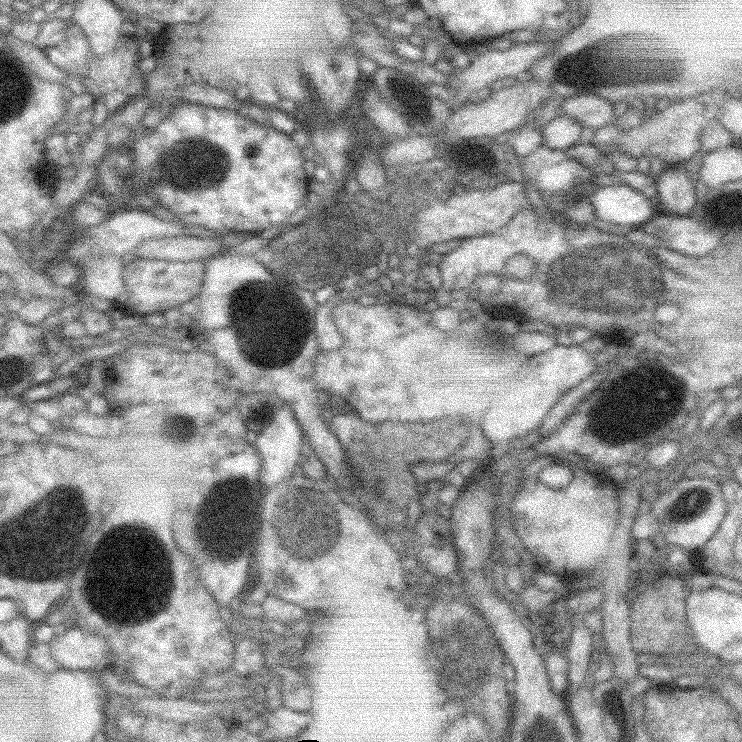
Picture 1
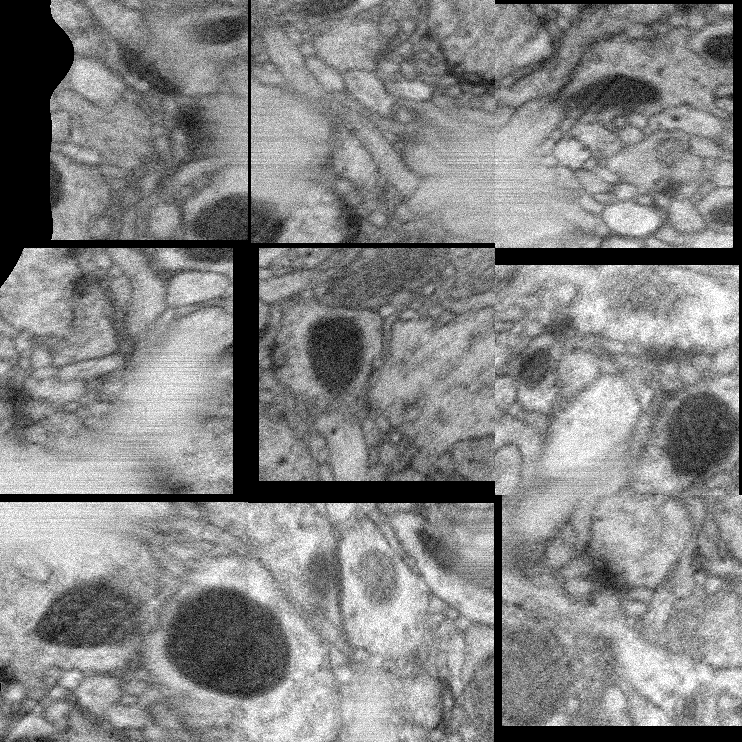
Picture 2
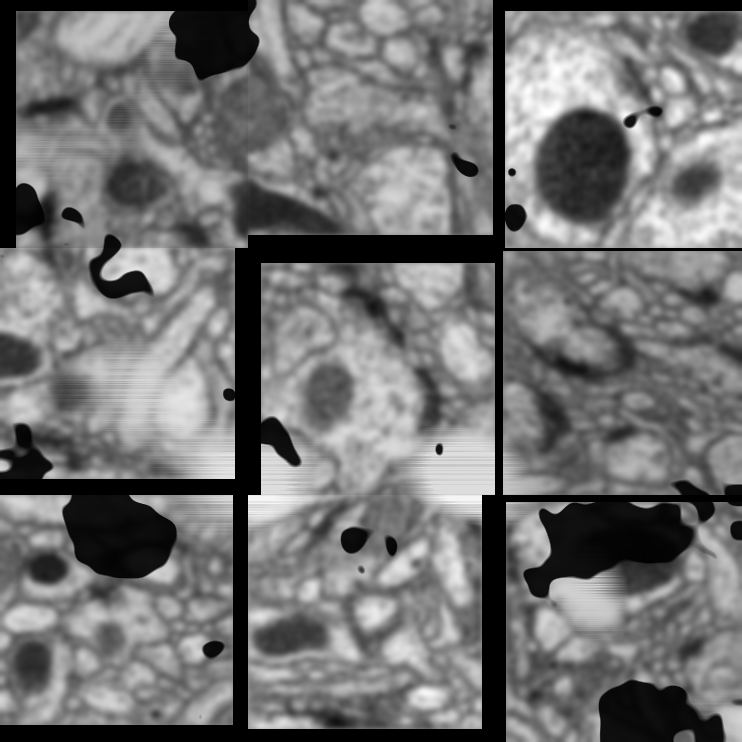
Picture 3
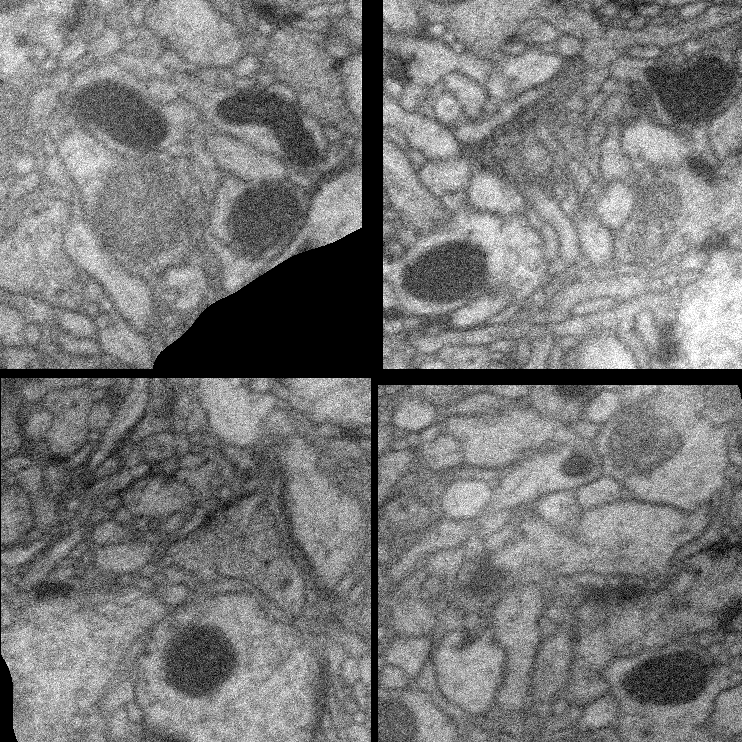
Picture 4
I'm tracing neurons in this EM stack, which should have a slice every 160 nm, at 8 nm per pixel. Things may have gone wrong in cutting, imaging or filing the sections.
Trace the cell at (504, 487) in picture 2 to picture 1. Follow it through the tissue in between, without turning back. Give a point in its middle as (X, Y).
(378, 458)

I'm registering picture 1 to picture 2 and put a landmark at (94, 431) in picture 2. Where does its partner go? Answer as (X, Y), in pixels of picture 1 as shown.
(77, 362)

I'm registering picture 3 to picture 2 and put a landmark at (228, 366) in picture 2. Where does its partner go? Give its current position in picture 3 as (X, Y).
(592, 420)

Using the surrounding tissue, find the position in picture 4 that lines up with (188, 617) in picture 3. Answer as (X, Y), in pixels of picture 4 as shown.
(420, 451)

